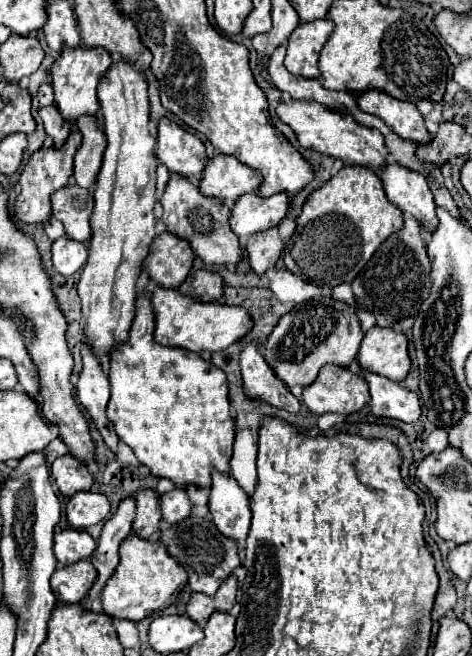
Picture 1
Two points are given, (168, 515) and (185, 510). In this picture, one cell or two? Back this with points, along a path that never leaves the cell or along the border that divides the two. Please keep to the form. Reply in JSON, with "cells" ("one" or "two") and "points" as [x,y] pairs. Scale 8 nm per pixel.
{"cells":"one","points":[[177,516]]}

